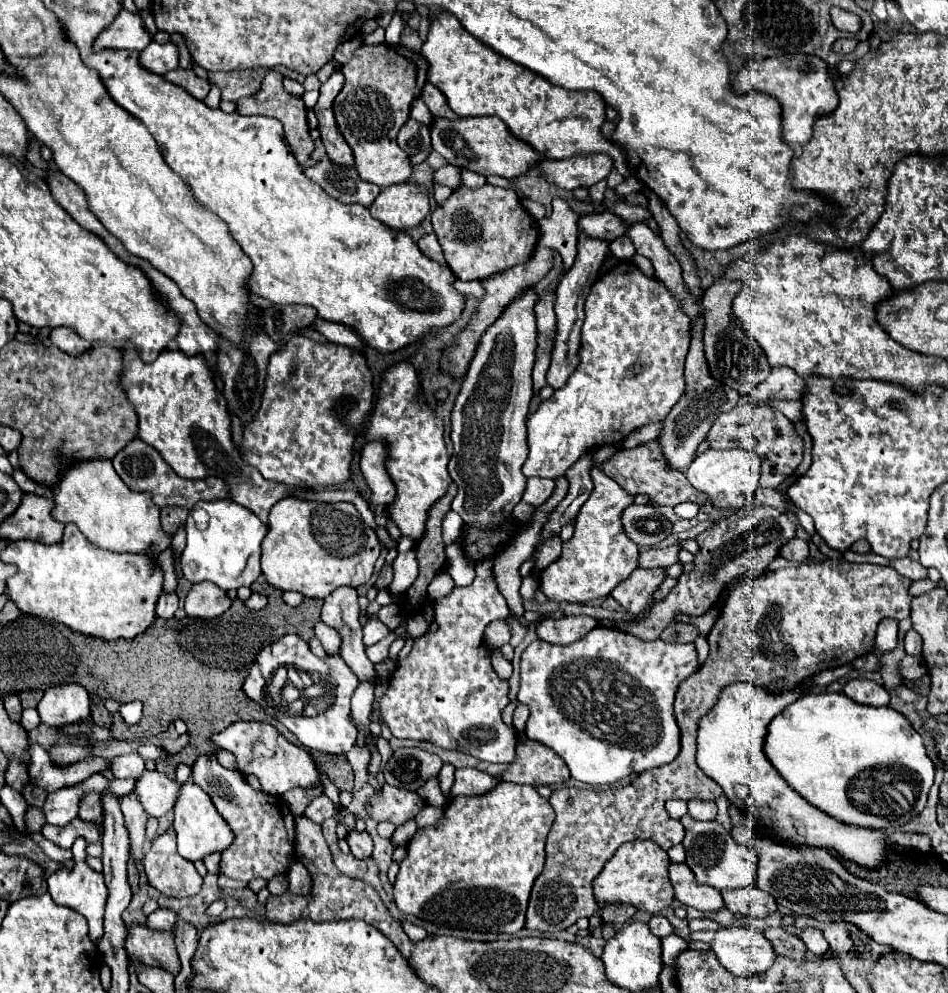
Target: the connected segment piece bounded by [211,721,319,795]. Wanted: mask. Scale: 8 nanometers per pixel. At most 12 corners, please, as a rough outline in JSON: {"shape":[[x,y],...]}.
{"shape":[[231,723],[211,743],[261,789],[313,787],[311,755],[265,723]]}

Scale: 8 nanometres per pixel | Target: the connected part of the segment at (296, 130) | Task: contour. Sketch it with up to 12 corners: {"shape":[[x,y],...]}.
{"shape":[[269,71],[253,97],[237,101],[239,115],[269,115],[283,123],[287,143],[303,165],[315,151],[307,107],[283,91]]}

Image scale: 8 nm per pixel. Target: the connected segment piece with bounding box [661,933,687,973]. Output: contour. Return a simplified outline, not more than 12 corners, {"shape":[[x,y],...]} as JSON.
{"shape":[[677,933],[663,937],[663,963],[677,973],[677,957],[687,941]]}

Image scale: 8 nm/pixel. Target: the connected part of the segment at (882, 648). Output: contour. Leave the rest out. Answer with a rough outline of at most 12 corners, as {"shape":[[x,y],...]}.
{"shape":[[897,619],[879,623],[873,655],[881,657],[897,645]]}

